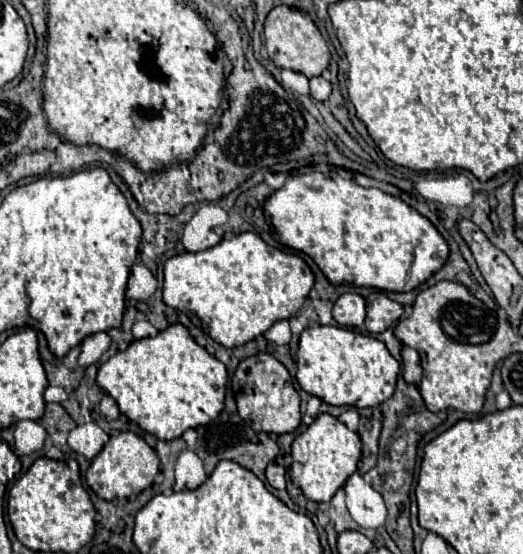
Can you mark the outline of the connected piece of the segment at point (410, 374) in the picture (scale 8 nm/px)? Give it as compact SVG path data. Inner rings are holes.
M403 347L401 349L401 359L403 359L403 377L405 381L411 381L417 385L421 381L421 357L413 347Z

